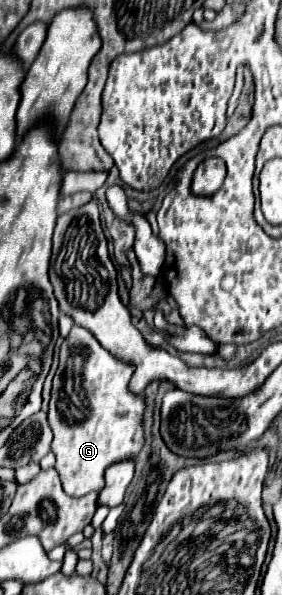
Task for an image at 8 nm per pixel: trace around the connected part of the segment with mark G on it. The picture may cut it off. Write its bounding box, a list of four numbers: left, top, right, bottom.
[49,334,143,496]

